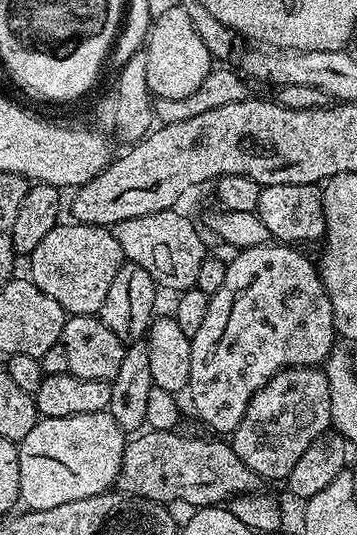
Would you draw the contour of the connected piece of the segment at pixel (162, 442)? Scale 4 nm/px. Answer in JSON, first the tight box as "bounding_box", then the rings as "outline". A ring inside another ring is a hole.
{"bounding_box":[118,430,261,510],"outline":[[[144,430],[132,438],[137,438],[137,440],[129,439],[127,441],[118,481],[119,487],[125,493],[141,496],[165,506],[170,502],[190,502],[190,506],[194,506],[197,510],[208,510],[213,506],[220,506],[231,501],[233,496],[254,492],[261,487],[261,477],[256,476],[254,470],[250,470],[250,466],[246,466],[246,462],[242,462],[241,458],[238,458],[231,443],[224,441],[223,444],[220,441],[223,439],[220,438],[203,440],[200,436],[179,436],[178,433],[179,431],[176,430],[170,432]]]}

